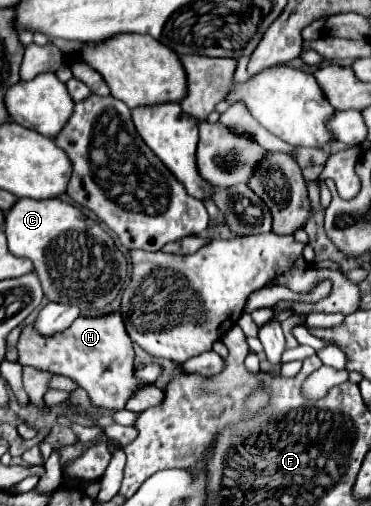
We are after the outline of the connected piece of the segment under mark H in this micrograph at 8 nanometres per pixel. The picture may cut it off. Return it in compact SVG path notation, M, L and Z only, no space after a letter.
M112 311L100 317L78 317L68 329L56 335L40 335L34 329L34 315L26 319L26 327L18 339L18 353L22 367L36 367L54 375L64 375L76 381L98 409L124 409L128 397L144 381L134 377L133 343L124 329L120 311Z

